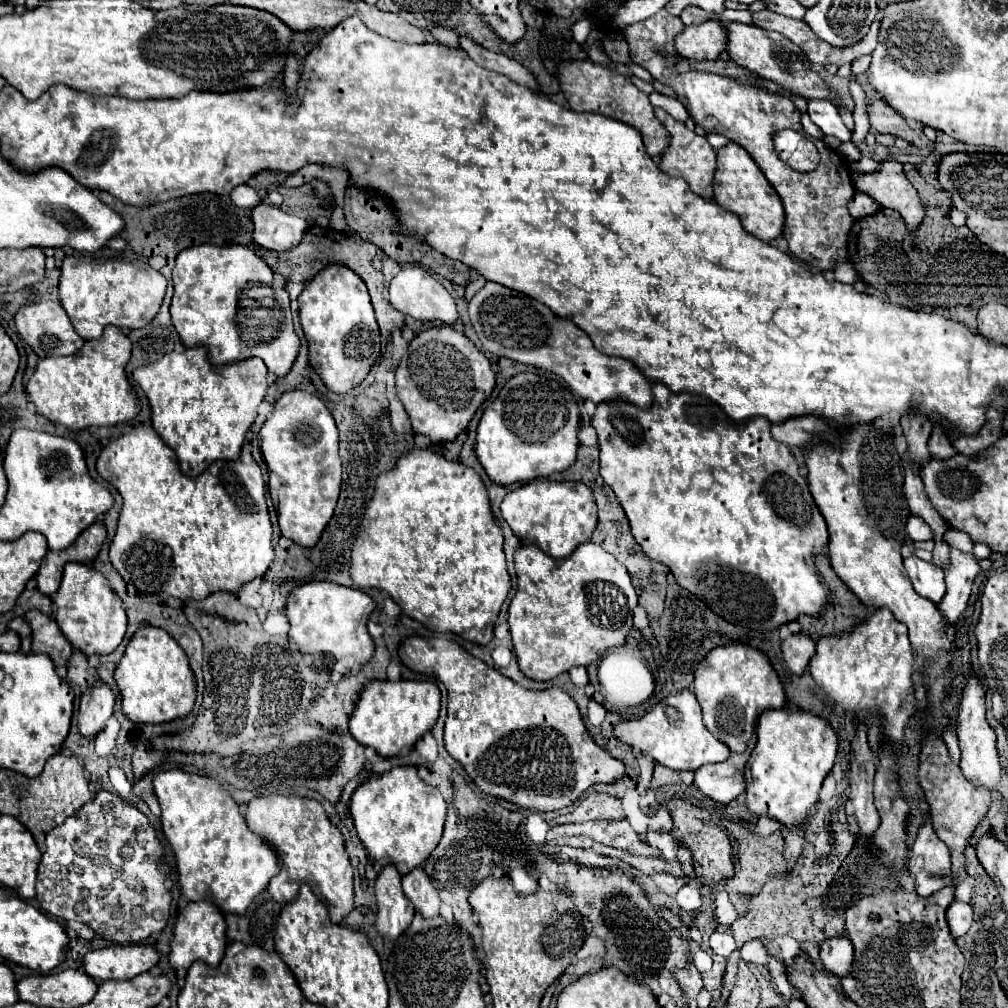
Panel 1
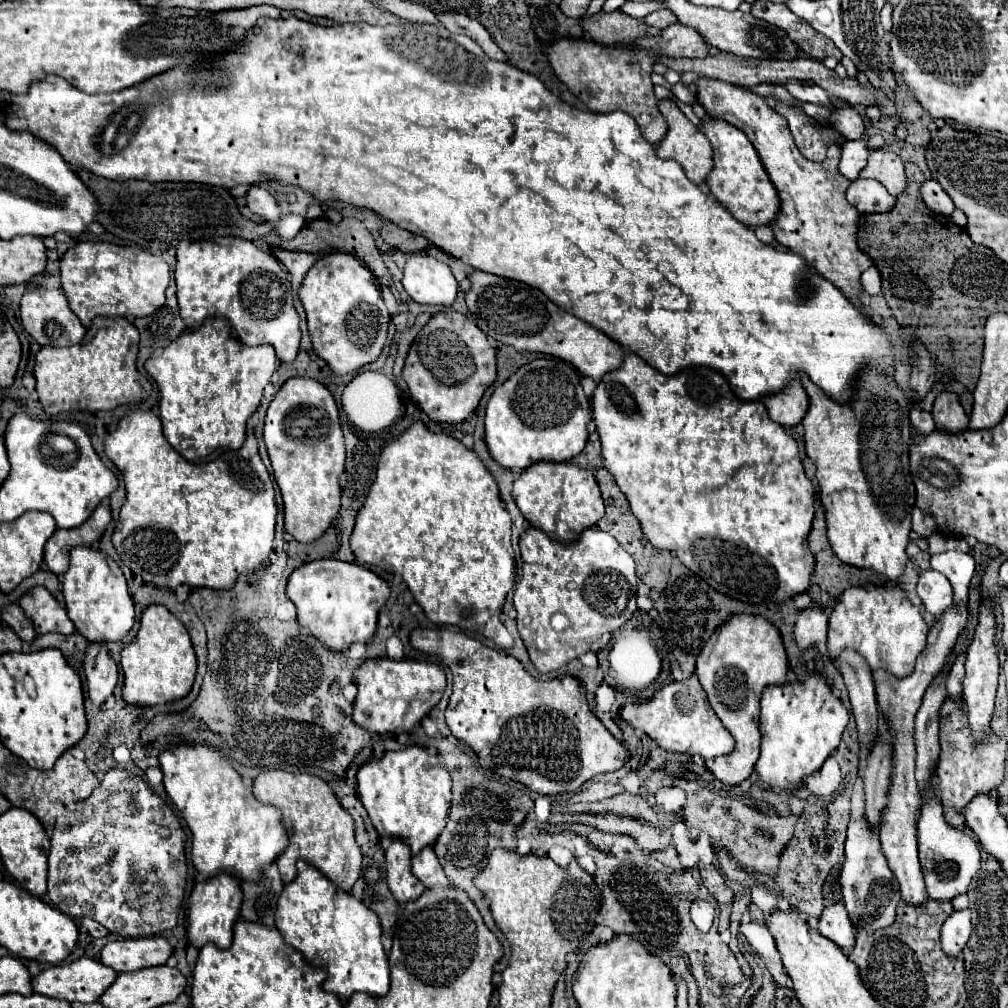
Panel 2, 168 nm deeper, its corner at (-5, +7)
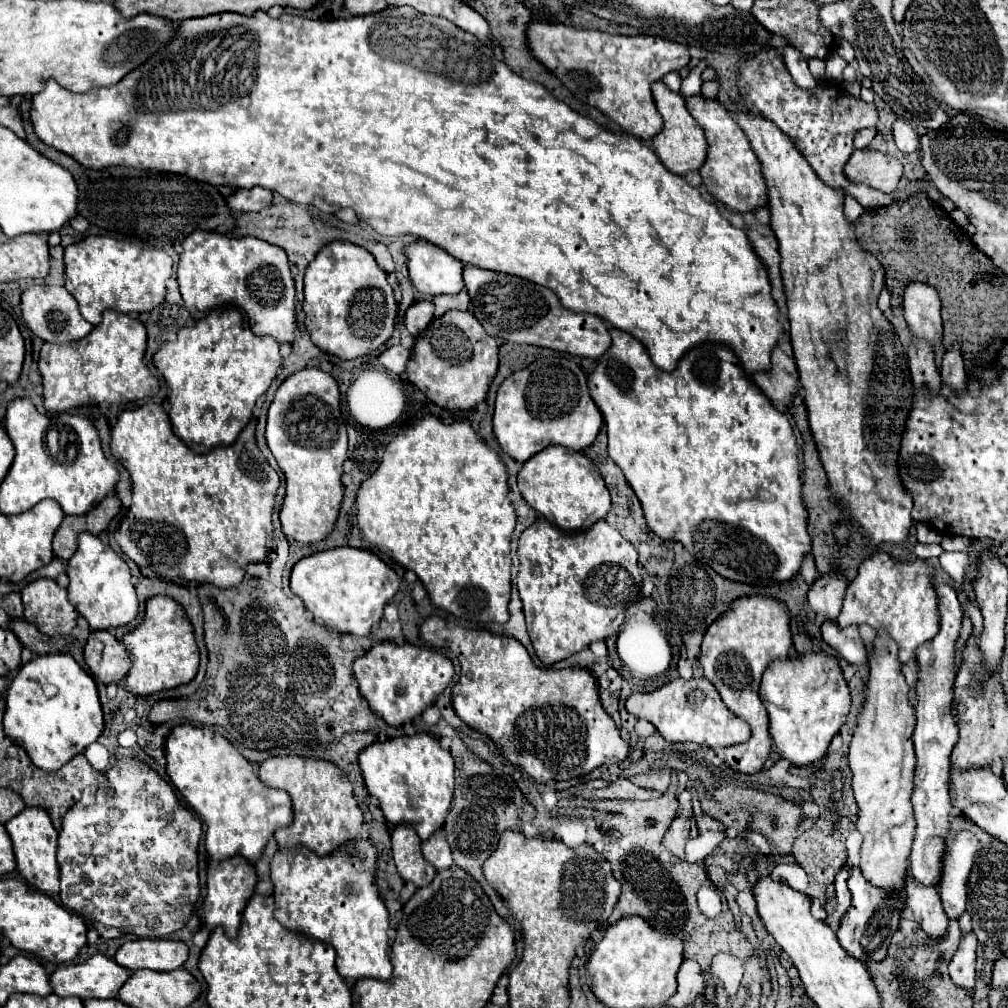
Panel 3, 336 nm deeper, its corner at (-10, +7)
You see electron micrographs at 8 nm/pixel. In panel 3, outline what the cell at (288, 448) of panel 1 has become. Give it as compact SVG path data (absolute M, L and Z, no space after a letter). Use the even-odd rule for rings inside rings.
M305 367L287 377L269 407L267 445L285 473L285 499L279 521L285 537L299 543L323 541L339 515L343 501L341 473L347 459L347 429L341 415L337 381L319 367Z

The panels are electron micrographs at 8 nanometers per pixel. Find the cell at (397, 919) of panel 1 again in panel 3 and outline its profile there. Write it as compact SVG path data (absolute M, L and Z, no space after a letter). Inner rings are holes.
M397 825L391 833L393 859L403 881L411 881L417 887L425 887L435 877L435 867L423 859L421 839L411 825Z

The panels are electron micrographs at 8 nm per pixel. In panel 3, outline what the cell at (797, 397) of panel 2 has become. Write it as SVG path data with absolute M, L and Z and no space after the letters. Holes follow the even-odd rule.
M773 347L771 351L771 369L763 373L753 373L751 379L775 403L789 405L795 393L799 393L797 389L799 375L795 361L781 347Z

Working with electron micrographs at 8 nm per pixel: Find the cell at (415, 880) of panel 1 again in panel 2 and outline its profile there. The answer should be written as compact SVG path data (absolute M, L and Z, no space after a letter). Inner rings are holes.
M426 847L426 849L422 849L422 853L412 857L412 873L414 873L414 877L418 877L418 881L426 889L446 887L448 885L448 879L444 875L432 847Z

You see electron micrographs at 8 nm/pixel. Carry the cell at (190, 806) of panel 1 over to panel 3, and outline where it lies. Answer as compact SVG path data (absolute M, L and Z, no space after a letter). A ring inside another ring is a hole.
M191 723L177 725L167 737L165 757L173 785L203 823L207 823L205 847L213 859L221 861L241 855L255 863L275 829L293 821L289 793L263 785L255 773L255 765L249 763L221 733Z

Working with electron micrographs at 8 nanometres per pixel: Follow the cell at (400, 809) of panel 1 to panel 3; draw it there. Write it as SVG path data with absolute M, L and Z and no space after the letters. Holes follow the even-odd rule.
M431 733L403 735L387 741L375 741L359 753L367 791L379 799L381 811L391 825L411 825L421 841L443 827L453 801L455 761Z

